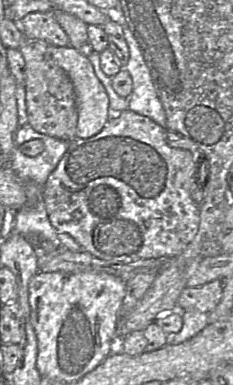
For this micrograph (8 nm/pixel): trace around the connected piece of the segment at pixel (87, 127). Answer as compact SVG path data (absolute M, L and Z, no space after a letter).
M49 46L48 52L55 63L67 73L73 84L78 112L76 138L86 139L98 134L109 119L109 97L103 84L95 75L91 61L71 46Z

